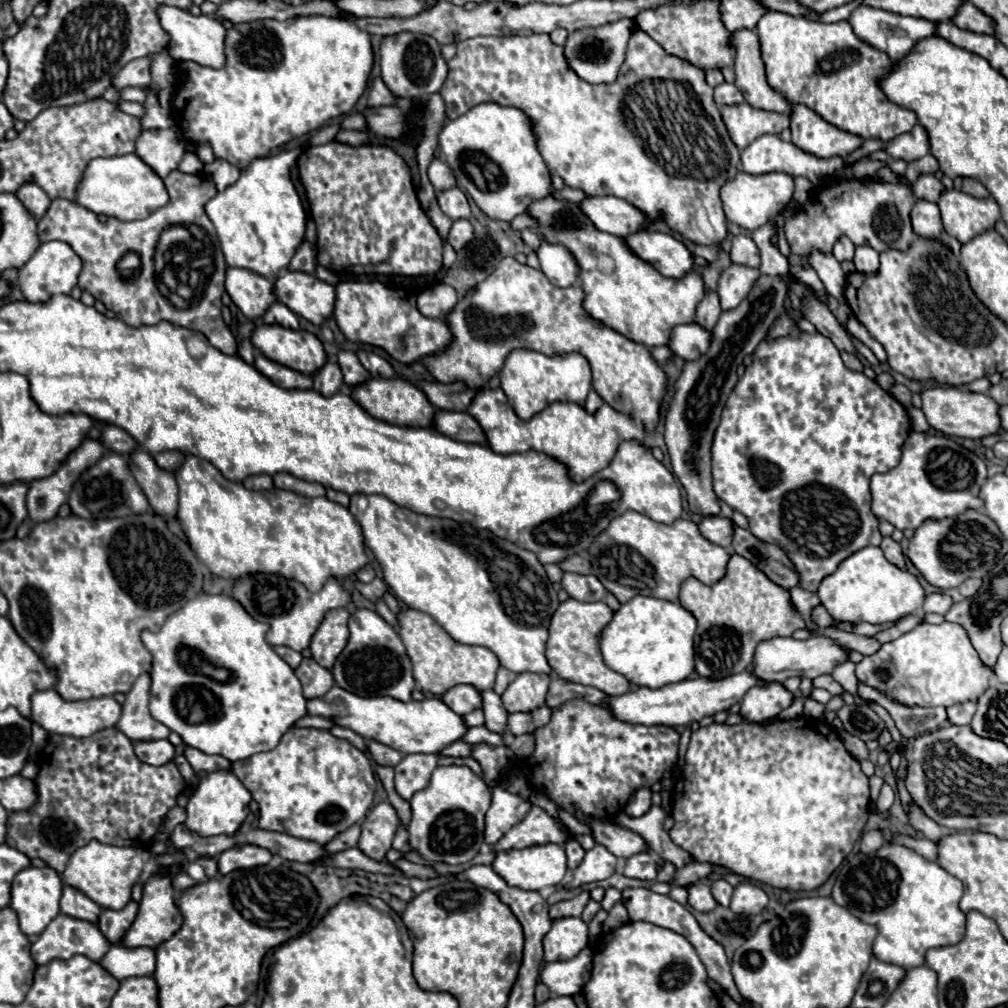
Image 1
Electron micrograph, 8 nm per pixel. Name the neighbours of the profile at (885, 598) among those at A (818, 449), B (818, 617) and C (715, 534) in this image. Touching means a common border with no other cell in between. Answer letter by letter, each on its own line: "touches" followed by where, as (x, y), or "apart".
A: touches (843, 560)
B: touches (827, 610)
C: apart

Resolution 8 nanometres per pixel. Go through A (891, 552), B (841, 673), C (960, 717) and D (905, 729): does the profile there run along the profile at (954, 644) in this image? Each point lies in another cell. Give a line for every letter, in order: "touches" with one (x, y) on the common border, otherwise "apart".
A: apart
B: touches (855, 672)
C: touches (961, 702)
D: touches (892, 698)

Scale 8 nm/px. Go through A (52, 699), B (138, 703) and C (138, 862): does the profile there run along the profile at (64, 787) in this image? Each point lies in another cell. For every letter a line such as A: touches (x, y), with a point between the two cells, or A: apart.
A: touches (84, 736)
B: touches (124, 734)
C: touches (104, 843)

